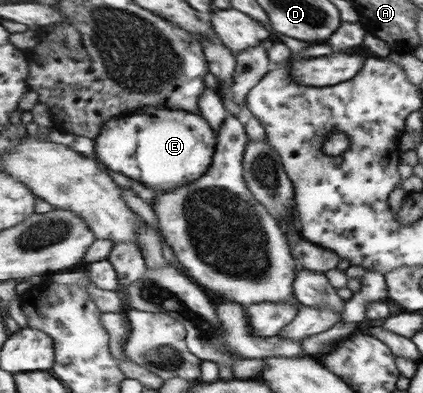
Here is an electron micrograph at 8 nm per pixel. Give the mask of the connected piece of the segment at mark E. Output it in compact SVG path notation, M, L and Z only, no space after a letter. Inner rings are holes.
M148 107L132 115L115 117L104 124L101 134L95 139L97 156L107 169L126 175L155 192L176 189L200 179L213 165L217 151L217 135L204 114L162 107Z

